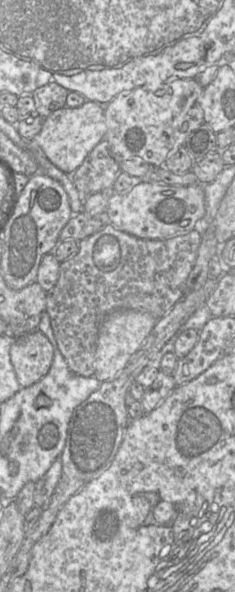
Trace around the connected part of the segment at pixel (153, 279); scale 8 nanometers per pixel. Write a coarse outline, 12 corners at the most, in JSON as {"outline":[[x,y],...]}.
{"outline":[[106,223],[60,263],[45,308],[93,376],[108,313],[159,319],[186,294],[203,231],[140,239]]}

